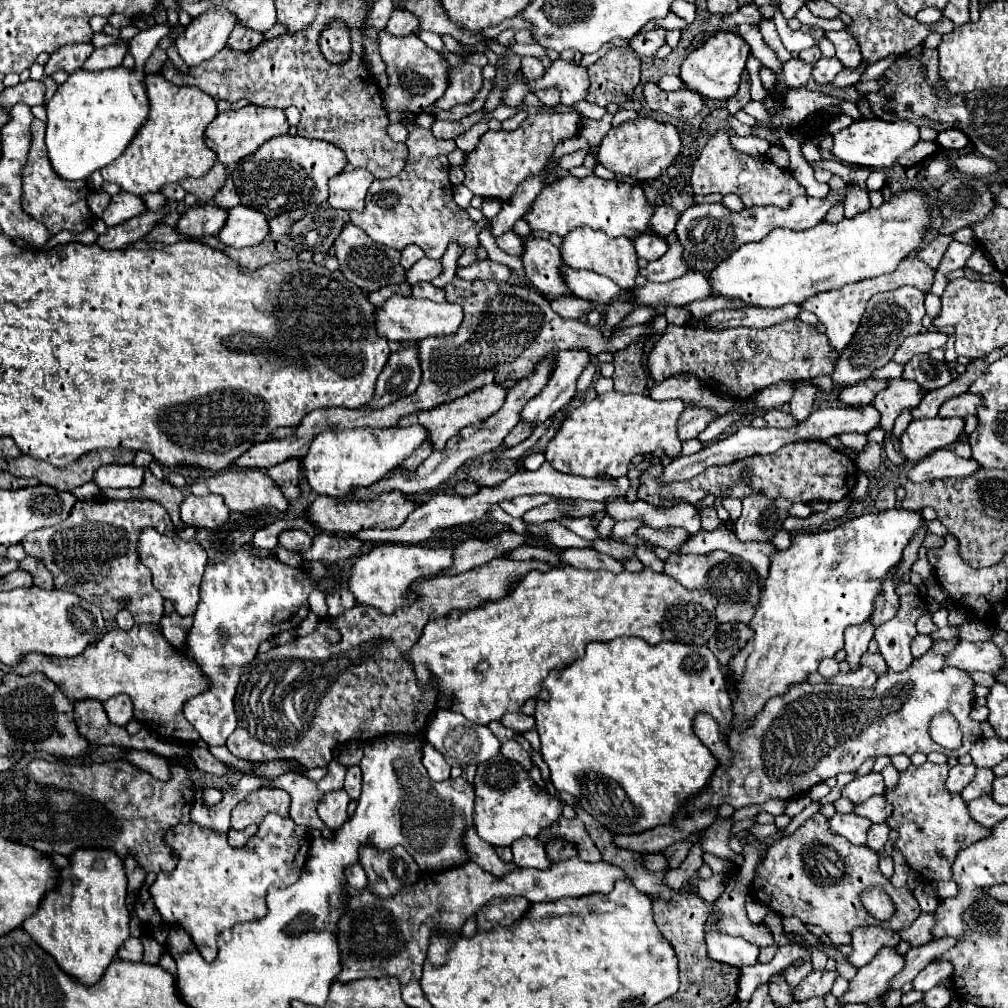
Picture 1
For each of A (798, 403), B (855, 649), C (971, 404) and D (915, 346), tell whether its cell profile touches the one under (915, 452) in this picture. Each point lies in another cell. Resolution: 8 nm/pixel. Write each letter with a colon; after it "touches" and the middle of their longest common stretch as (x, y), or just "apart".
A: apart
B: apart
C: touches (950, 417)
D: apart

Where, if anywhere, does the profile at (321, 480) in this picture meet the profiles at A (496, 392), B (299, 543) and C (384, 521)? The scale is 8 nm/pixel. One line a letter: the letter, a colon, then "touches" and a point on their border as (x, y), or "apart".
A: touches (420, 425)
B: apart
C: touches (332, 496)

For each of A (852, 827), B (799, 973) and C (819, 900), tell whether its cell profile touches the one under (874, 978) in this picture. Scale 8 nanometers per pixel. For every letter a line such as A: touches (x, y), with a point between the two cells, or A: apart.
A: apart
B: apart
C: apart

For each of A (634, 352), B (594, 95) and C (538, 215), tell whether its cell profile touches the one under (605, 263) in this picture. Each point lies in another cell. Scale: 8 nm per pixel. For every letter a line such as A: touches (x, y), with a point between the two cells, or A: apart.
A: apart
B: apart
C: touches (599, 229)

